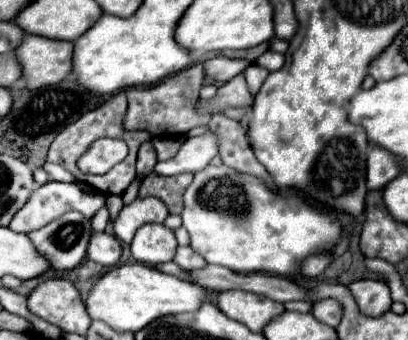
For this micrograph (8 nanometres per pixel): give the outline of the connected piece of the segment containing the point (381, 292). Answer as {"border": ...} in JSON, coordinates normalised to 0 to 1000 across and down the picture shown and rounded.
{"border":[[[890,821],[890,826],[865,826],[855,838],[885,921],[904,932],[929,932],[944,915],[958,909],[958,868],[953,844],[944,826],[919,826],[919,821]]]}

